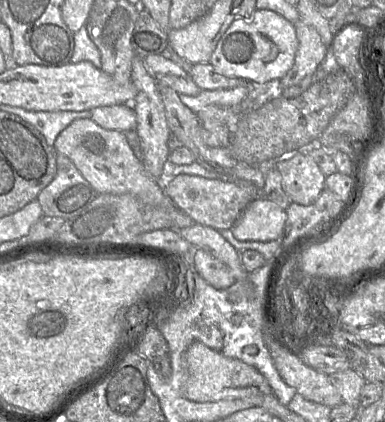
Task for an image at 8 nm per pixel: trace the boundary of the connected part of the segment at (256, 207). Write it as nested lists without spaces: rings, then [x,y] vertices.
[[[259,196],[246,206],[231,230],[240,241],[268,242],[282,235],[286,218],[285,209]]]

